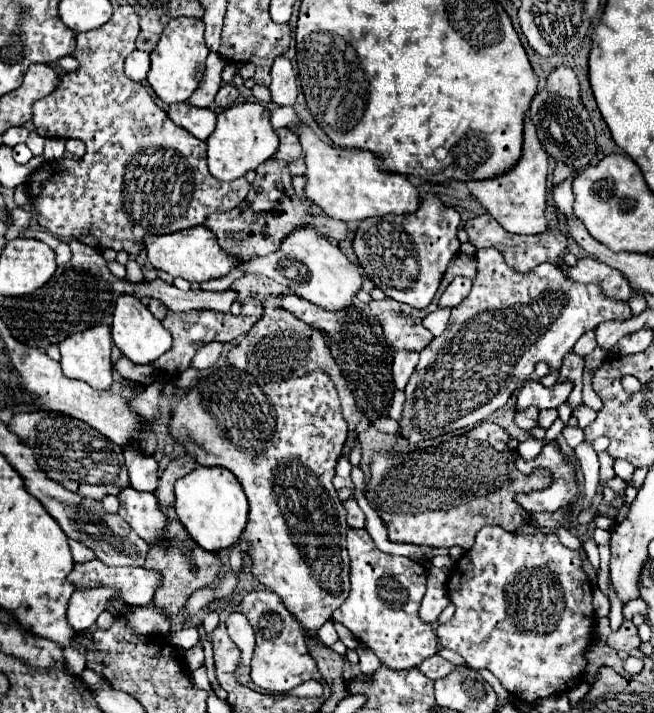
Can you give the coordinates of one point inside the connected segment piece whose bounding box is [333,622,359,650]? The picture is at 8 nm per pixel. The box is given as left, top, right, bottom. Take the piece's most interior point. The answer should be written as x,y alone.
345,636

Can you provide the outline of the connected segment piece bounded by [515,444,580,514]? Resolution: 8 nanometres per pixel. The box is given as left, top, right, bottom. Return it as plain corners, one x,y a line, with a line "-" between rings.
545,444
543,450
539,452
537,458
533,460
523,460
517,452
515,452
515,466
519,472
523,474
531,474
533,470
537,468
545,468
553,474
553,484
547,488
547,490
541,490
541,492
529,492
529,494
517,494
515,496
515,502
519,506
523,506
523,510
527,510
529,514
537,514
537,512
557,512
557,510
563,510
565,514
575,506
577,498
580,495
579,485
577,482
577,474
575,474
575,466
573,462
559,450
557,444

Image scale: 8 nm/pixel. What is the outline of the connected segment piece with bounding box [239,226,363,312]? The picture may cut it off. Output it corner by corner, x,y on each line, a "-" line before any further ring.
313,226
297,228
295,232
291,232
283,240
279,250
269,256
243,260
239,264
239,270
243,270
245,274
263,274
279,284
285,284
297,296
309,300
311,304
327,312
339,312
351,308
353,298
363,284
363,272
353,262
349,262
347,256
335,244
319,236

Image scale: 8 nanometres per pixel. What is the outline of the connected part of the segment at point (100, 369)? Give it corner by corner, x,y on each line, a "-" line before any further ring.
99,324
93,326
89,330
71,334
69,338
65,338
59,344
59,352
61,352
61,368
63,374
67,378
73,380
83,380
87,382
91,388
101,388
101,390
109,390
111,388
111,376
113,376
113,364
111,364
111,348
113,348
113,340
111,340
111,326
107,324

